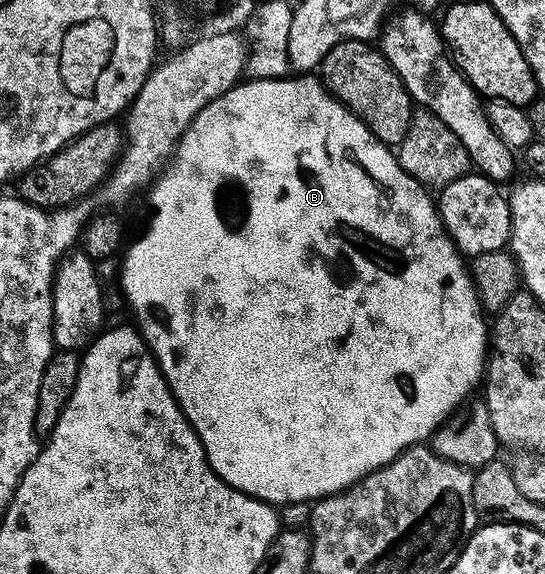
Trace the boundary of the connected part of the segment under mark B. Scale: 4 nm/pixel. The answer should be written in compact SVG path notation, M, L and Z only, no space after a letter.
M295 75L290 79L277 81L244 80L225 91L217 99L213 99L189 123L189 127L175 144L175 152L171 154L166 165L149 186L151 193L151 209L155 214L147 225L147 230L126 246L123 257L123 297L135 316L134 324L143 336L143 342L149 346L151 353L159 364L161 375L167 380L169 391L175 396L175 402L185 419L193 427L197 439L201 439L203 450L211 470L237 491L256 497L258 501L266 501L272 506L288 505L290 501L316 502L320 497L327 497L330 493L340 493L355 481L360 481L365 475L385 467L395 457L400 457L409 447L424 444L435 434L436 429L472 396L471 393L480 388L485 377L485 366L489 352L489 321L485 316L483 304L479 302L479 292L475 289L475 281L469 272L468 262L464 254L453 243L447 234L447 229L439 217L439 206L436 198L429 194L428 186L420 181L414 181L401 167L398 156L393 152L392 146L384 145L378 141L365 127L365 123L350 109L342 105L327 86L315 75Z

